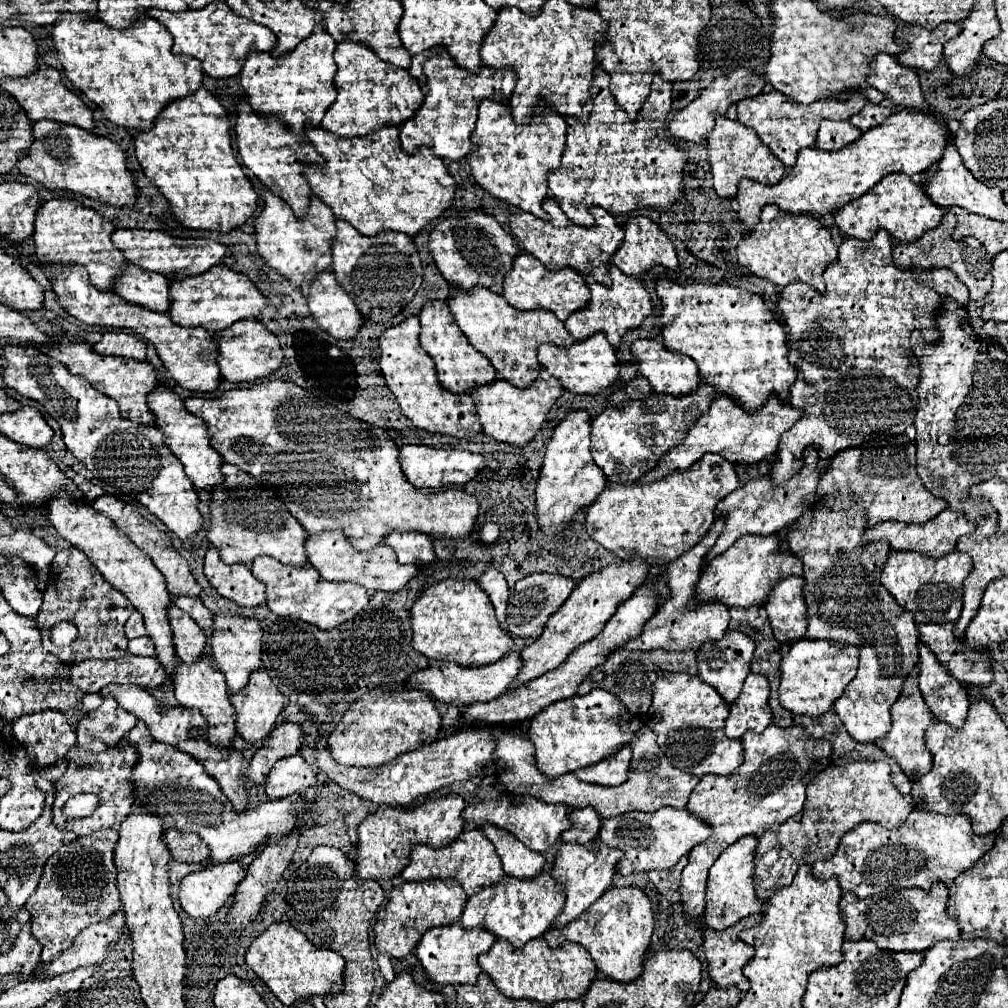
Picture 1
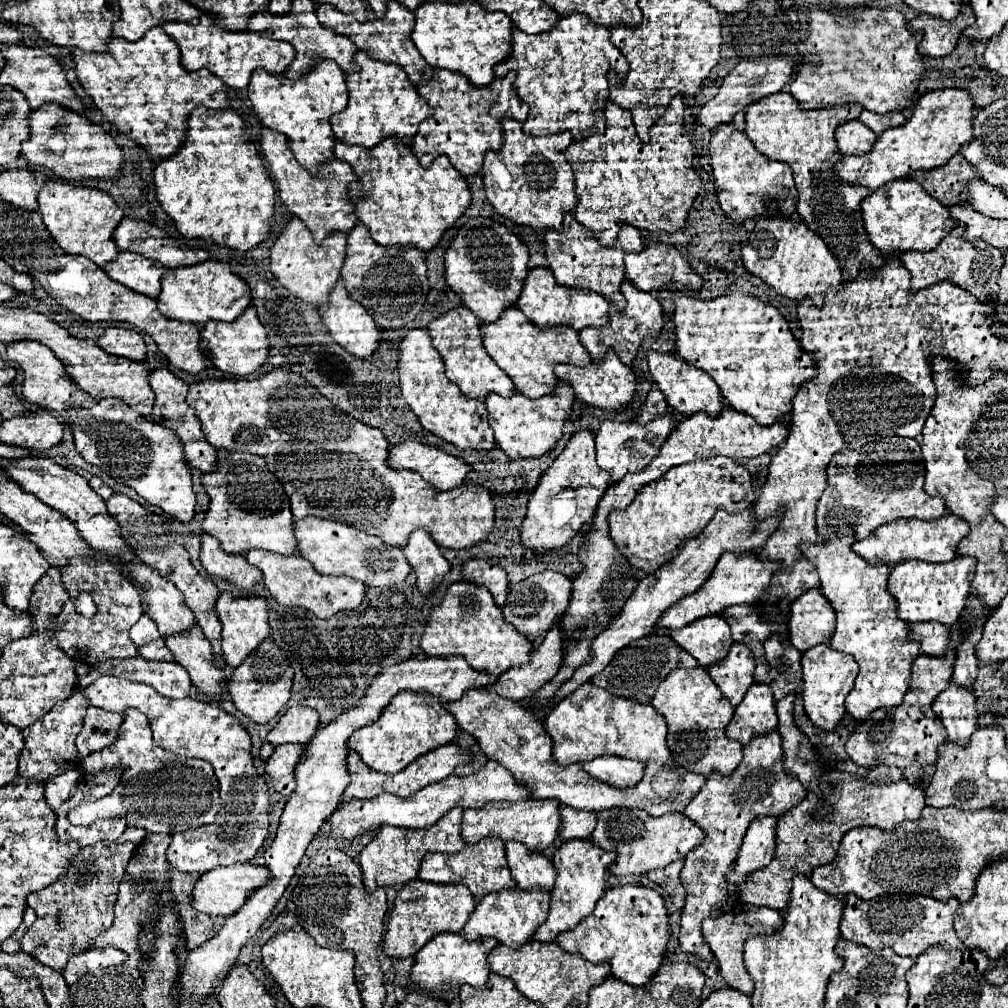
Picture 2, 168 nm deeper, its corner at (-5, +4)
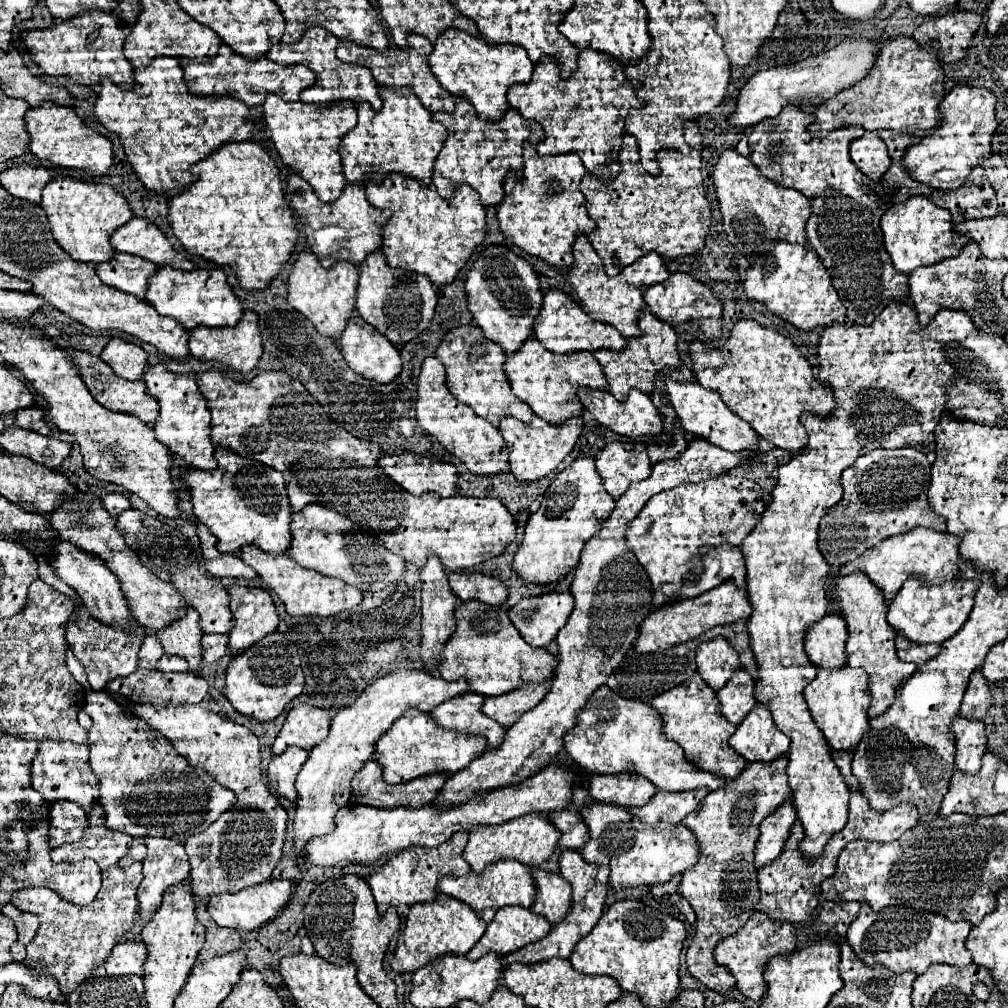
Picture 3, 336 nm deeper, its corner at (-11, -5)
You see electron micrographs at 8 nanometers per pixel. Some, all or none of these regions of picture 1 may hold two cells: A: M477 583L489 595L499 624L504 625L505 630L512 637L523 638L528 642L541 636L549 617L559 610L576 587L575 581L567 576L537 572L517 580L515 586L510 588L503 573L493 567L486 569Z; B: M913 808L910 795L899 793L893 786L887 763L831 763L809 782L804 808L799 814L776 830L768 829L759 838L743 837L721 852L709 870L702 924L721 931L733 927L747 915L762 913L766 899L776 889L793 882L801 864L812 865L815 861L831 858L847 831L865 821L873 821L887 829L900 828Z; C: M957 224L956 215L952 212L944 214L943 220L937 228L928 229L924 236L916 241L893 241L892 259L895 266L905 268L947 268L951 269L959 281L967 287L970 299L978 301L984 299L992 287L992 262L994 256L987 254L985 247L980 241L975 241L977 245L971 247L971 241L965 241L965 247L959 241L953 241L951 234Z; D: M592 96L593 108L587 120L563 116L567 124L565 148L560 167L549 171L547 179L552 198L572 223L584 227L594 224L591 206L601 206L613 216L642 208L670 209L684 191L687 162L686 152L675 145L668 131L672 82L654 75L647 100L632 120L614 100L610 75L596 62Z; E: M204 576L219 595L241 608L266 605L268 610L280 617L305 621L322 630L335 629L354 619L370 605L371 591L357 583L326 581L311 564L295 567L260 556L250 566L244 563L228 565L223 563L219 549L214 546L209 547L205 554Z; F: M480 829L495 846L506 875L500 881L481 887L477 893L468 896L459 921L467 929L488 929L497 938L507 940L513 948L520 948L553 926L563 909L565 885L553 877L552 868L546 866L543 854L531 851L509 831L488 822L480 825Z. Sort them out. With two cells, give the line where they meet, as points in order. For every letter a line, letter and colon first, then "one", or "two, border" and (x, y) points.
A: two, border (510, 588), (506, 607), (504, 625)
B: two, border (758, 838), (754, 848), (752, 889), (763, 902)
C: one
D: one
E: two, border (250, 566), (250, 571), (265, 586), (266, 604)
F: two, border (548, 866), (544, 867), (537, 874), (523, 878), (513, 877), (510, 874), (506, 875)

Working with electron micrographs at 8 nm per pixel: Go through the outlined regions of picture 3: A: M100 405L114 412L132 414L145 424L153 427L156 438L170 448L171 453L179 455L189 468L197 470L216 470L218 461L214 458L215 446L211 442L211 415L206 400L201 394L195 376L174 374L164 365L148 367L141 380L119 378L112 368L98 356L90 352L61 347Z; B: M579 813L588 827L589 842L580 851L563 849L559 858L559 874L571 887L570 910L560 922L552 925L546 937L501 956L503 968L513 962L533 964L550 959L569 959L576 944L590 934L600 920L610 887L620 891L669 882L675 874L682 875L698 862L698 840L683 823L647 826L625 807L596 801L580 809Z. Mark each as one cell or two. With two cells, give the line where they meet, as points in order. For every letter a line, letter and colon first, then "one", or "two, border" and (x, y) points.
A: two, border (143, 379), (145, 389), (158, 404), (157, 416), (152, 425)
B: two, border (579, 851), (589, 863), (605, 864), (608, 867), (608, 884), (610, 886)

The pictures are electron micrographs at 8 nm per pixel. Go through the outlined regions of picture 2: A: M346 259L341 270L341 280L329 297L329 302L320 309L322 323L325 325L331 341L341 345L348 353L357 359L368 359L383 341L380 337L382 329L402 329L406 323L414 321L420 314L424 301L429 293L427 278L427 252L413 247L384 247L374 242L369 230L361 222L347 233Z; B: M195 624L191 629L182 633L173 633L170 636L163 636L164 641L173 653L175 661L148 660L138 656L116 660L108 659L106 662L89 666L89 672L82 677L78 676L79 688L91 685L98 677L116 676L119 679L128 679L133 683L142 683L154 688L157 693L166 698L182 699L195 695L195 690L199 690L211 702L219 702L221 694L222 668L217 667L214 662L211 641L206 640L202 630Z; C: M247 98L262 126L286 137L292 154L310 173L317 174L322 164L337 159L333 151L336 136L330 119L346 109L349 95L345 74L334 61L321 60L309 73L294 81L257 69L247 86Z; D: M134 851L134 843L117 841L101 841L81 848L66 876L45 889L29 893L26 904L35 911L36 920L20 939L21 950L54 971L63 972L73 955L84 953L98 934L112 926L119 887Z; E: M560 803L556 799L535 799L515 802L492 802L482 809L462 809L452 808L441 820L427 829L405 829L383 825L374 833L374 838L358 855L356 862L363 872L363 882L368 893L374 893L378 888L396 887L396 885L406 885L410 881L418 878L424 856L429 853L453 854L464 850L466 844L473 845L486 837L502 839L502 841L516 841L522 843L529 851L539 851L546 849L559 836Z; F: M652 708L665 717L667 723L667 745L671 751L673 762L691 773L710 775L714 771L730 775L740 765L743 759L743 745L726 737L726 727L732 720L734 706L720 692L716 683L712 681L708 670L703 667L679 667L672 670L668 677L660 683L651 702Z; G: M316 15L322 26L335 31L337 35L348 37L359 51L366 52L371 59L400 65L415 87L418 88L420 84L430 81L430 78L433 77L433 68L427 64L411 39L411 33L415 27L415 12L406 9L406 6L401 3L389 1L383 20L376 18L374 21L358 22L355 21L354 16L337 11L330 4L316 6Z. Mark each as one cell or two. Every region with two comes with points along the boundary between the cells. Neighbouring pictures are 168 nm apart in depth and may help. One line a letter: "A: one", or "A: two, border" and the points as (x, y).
A: two, border (341, 279), (347, 294), (361, 304), (380, 330)
B: two, border (175, 659), (188, 673), (195, 689)
C: one
D: one
E: two, border (464, 810), (461, 817), (460, 833), (461, 838), (467, 843)
F: one
G: one

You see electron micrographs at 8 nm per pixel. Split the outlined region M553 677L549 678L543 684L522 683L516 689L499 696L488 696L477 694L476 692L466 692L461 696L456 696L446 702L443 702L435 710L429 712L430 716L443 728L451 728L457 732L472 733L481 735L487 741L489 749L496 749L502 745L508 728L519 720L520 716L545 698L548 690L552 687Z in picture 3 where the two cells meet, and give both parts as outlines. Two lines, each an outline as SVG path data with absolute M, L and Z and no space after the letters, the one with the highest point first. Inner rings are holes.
M553 677L543 684L522 683L516 689L499 696L485 697L482 709L484 714L501 724L506 729L519 720L520 716L545 698L552 687Z
M466 692L443 702L429 714L443 728L481 735L489 749L496 749L502 745L507 729L484 714L481 710L484 699L484 695Z

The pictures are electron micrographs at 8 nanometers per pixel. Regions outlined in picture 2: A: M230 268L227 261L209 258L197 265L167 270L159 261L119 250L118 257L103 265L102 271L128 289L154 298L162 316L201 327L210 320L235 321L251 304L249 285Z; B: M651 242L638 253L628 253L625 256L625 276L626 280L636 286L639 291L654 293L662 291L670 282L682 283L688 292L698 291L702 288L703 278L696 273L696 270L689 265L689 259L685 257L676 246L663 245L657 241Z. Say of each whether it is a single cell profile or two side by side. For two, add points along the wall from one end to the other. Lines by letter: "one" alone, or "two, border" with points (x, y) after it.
A: two, border (166, 269), (161, 275), (160, 290), (155, 300)
B: one

